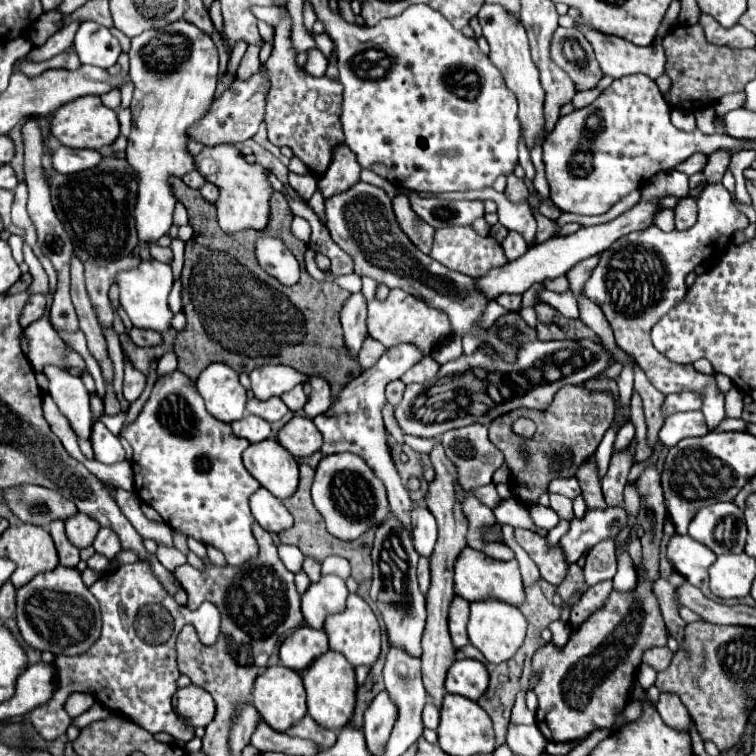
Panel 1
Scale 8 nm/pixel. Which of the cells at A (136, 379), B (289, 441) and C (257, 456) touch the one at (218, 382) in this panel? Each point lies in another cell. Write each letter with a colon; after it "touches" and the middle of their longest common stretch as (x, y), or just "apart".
A: apart
B: apart
C: apart

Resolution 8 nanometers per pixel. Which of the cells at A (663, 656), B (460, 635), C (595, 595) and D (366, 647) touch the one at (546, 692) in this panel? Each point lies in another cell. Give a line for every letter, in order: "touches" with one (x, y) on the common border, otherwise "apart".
A: touches (651, 648)
B: apart
C: touches (595, 610)
D: apart

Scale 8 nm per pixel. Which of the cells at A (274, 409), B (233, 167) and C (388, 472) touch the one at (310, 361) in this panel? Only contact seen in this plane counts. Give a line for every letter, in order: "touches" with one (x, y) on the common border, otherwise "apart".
A: apart
B: touches (246, 229)
C: touches (347, 383)

